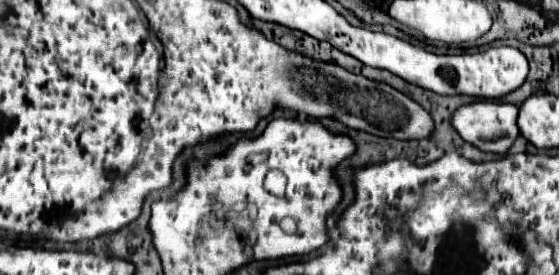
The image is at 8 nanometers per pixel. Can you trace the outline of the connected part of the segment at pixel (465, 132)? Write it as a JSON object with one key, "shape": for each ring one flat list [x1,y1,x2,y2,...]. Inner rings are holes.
{"shape":[[479,100,479,102,471,102,471,104,463,104,459,106,453,114,451,114,451,124,453,128,459,132,459,136,477,146,483,152,497,152,497,154,505,154,509,150,509,146,513,144,513,140,519,134,517,128,517,106,515,104,503,104,503,102,493,102,493,100]]}

